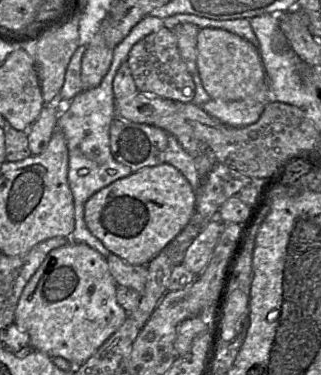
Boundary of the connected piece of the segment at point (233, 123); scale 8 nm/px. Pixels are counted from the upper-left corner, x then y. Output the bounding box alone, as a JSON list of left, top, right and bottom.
[202,99,267,127]

